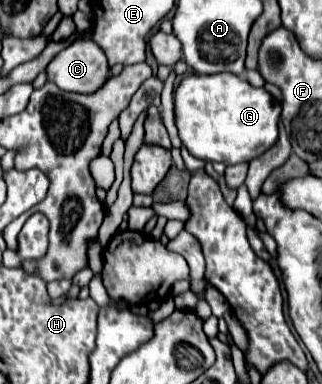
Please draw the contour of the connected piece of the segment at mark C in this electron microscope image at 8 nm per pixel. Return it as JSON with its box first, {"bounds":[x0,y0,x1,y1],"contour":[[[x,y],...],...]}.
{"bounds":[46,38,108,94],"contour":[[[80,38],[60,50],[46,66],[48,82],[54,82],[66,92],[90,94],[96,92],[108,78],[106,54],[90,38]]]}

